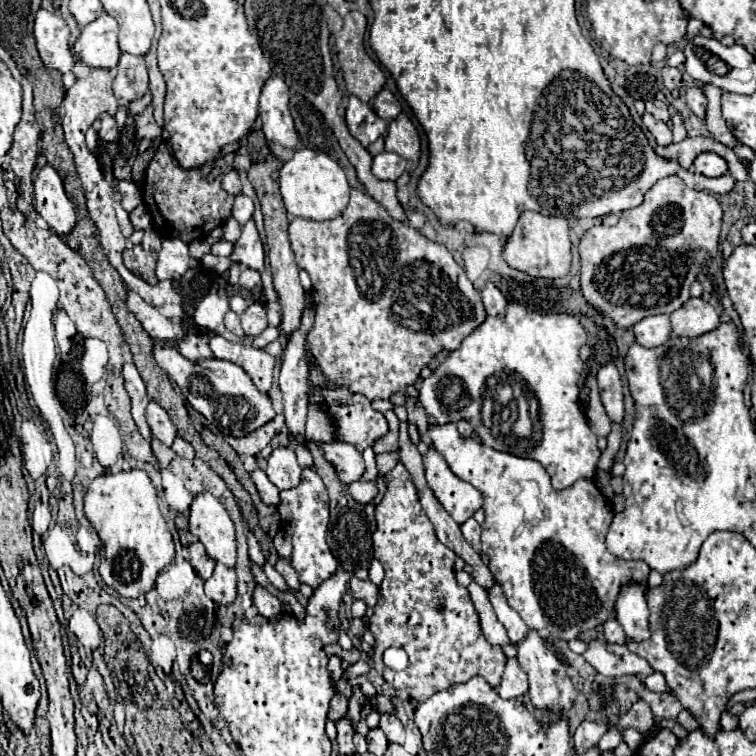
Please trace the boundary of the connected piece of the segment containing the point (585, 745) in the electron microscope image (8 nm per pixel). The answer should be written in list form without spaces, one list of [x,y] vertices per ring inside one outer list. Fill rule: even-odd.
[[[584,720],[578,726],[578,730],[574,732],[574,750],[580,754],[580,752],[592,748],[606,730],[608,730],[608,726],[604,724],[604,720]]]

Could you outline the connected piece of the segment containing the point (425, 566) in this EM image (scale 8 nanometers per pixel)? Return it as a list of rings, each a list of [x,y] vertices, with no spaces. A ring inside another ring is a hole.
[[[398,462],[384,476],[384,482],[386,482],[388,490],[384,494],[384,500],[376,506],[376,532],[372,536],[374,556],[382,562],[382,566],[386,570],[384,582],[380,584],[378,604],[374,606],[374,614],[368,618],[368,626],[376,640],[374,658],[372,658],[374,668],[390,686],[406,692],[410,698],[418,700],[420,704],[424,700],[428,700],[432,694],[436,694],[438,690],[446,690],[448,686],[466,682],[474,674],[482,676],[492,688],[498,688],[502,672],[504,672],[506,656],[500,646],[492,646],[486,642],[486,638],[480,630],[478,612],[470,600],[468,590],[456,584],[456,578],[454,578],[456,554],[438,542],[432,522],[428,520],[428,516],[424,516],[424,510],[420,508],[416,488],[414,488],[412,478],[408,476],[408,470],[404,468],[404,464]],[[390,646],[398,646],[398,648],[406,650],[406,654],[410,658],[410,664],[406,670],[394,672],[384,666],[382,654]]]

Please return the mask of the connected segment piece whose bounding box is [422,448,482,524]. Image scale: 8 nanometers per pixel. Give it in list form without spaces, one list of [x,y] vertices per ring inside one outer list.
[[[428,448],[422,460],[428,488],[434,492],[442,508],[458,524],[464,524],[464,520],[468,520],[482,506],[482,494],[472,484],[462,482],[448,468],[444,456],[440,456],[440,452],[436,452],[434,448]]]

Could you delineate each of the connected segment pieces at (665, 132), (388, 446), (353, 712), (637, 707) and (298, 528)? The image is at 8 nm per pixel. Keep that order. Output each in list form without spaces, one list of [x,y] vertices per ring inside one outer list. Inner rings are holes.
[[[644,114],[642,116],[642,120],[644,120],[644,126],[650,130],[650,134],[656,138],[656,144],[658,146],[668,146],[668,144],[672,144],[672,130],[664,124],[664,122],[660,122],[660,120],[656,120],[652,114]]]
[[[386,410],[384,418],[388,420],[388,434],[382,436],[380,440],[376,440],[376,444],[374,444],[376,454],[398,450],[398,418],[396,418],[396,414],[392,410]]]
[[[356,690],[356,692],[352,694],[352,698],[350,698],[350,706],[348,706],[348,714],[346,714],[346,718],[350,718],[350,720],[354,722],[354,726],[356,726],[356,722],[360,720],[360,712],[362,712],[362,708],[368,706],[368,704],[370,704],[370,700],[368,700],[360,690]]]
[[[638,700],[636,704],[632,704],[632,708],[618,720],[618,724],[622,728],[636,728],[642,736],[648,736],[652,732],[654,726],[654,716],[652,710],[648,708],[648,704],[644,704],[644,700]]]
[[[314,468],[302,470],[302,480],[296,488],[280,492],[280,504],[278,504],[280,524],[286,536],[292,538],[292,566],[298,572],[298,580],[318,588],[330,574],[336,572],[338,562],[332,556],[328,544],[326,544],[326,530],[328,530],[328,492],[324,488],[324,482],[314,472]]]

